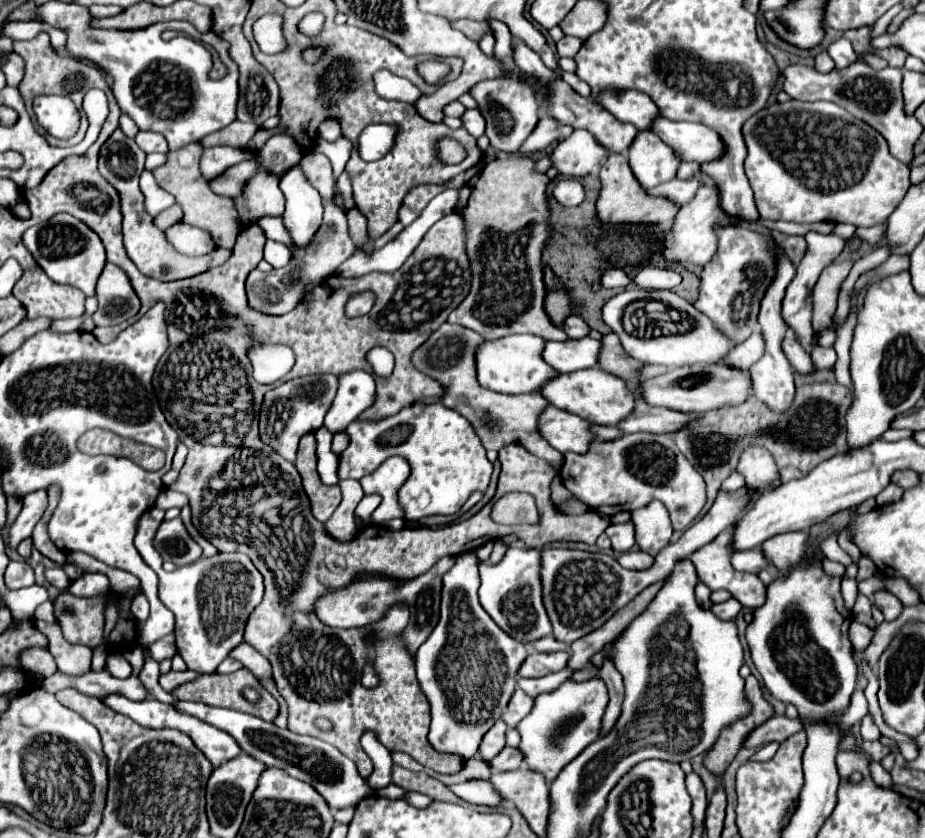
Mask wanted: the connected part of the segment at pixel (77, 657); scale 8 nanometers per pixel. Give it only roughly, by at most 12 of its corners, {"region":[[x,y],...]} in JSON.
{"region":[[57,621],[34,622],[65,674],[85,674],[93,650],[63,638]]}

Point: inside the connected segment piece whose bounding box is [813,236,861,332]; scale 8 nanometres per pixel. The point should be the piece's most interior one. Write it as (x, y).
(825, 293)

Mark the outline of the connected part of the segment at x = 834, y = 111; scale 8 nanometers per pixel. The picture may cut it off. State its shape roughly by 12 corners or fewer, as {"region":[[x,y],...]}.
{"region":[[833,102],[745,122],[765,220],[881,224],[909,166]]}

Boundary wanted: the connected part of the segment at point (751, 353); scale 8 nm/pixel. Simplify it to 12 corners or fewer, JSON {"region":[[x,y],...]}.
{"region":[[751,336],[725,358],[727,366],[749,370],[763,354],[761,336]]}

